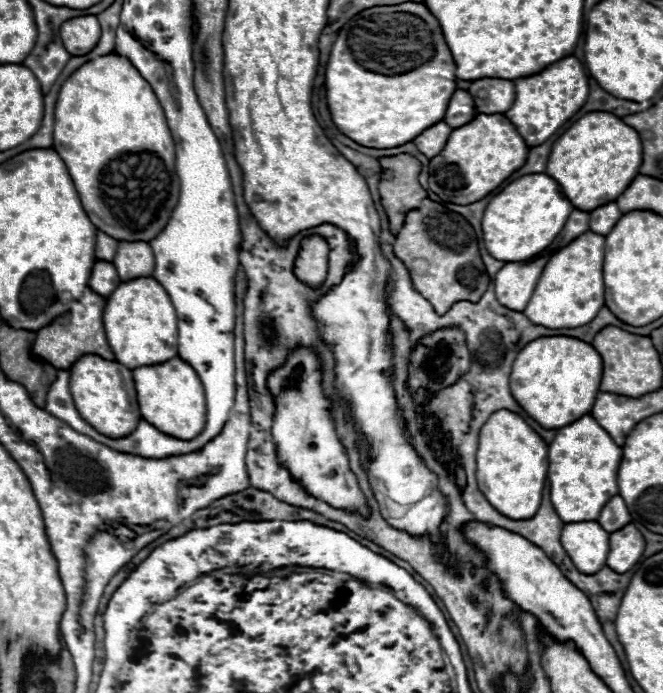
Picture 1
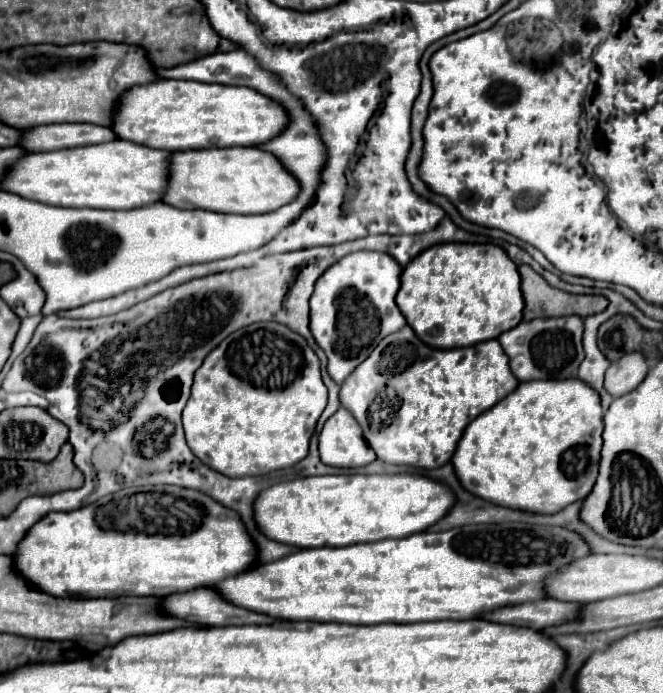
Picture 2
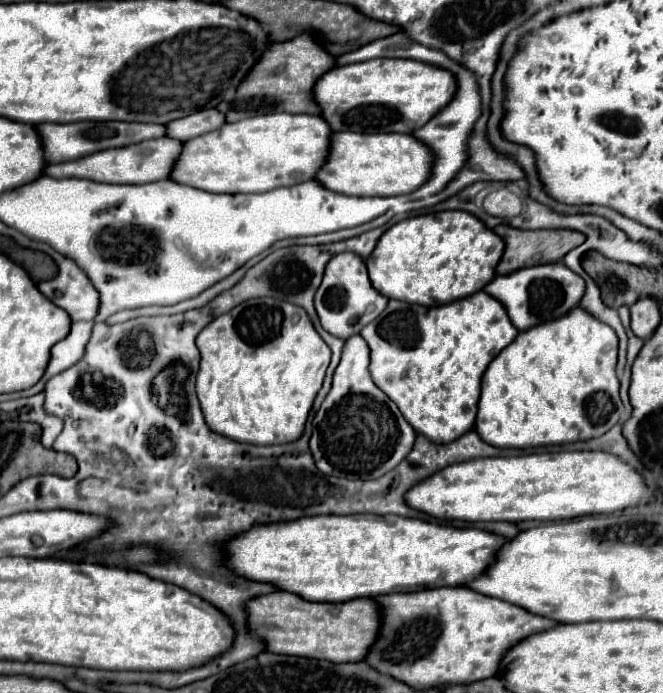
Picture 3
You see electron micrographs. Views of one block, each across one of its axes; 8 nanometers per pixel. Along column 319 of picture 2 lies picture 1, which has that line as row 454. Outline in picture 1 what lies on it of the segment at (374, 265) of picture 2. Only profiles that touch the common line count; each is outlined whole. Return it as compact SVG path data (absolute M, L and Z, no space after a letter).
M298 348L288 356L286 364L268 378L268 388L276 402L272 438L278 448L278 458L286 464L294 478L302 480L304 488L316 498L326 500L334 508L368 512L356 476L348 468L348 456L338 442L334 420L330 416L330 400L322 394L322 372L316 356L308 348Z

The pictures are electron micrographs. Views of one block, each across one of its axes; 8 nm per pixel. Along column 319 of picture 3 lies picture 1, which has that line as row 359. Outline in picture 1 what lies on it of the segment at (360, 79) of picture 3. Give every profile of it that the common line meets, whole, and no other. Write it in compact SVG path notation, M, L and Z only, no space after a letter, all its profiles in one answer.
M88 354L82 356L70 368L70 392L74 396L78 414L88 424L94 424L94 428L98 428L98 432L106 432L106 436L110 436L110 438L130 436L130 432L142 420L142 416L138 412L132 370L124 368L118 362L110 362L100 356L88 356Z

